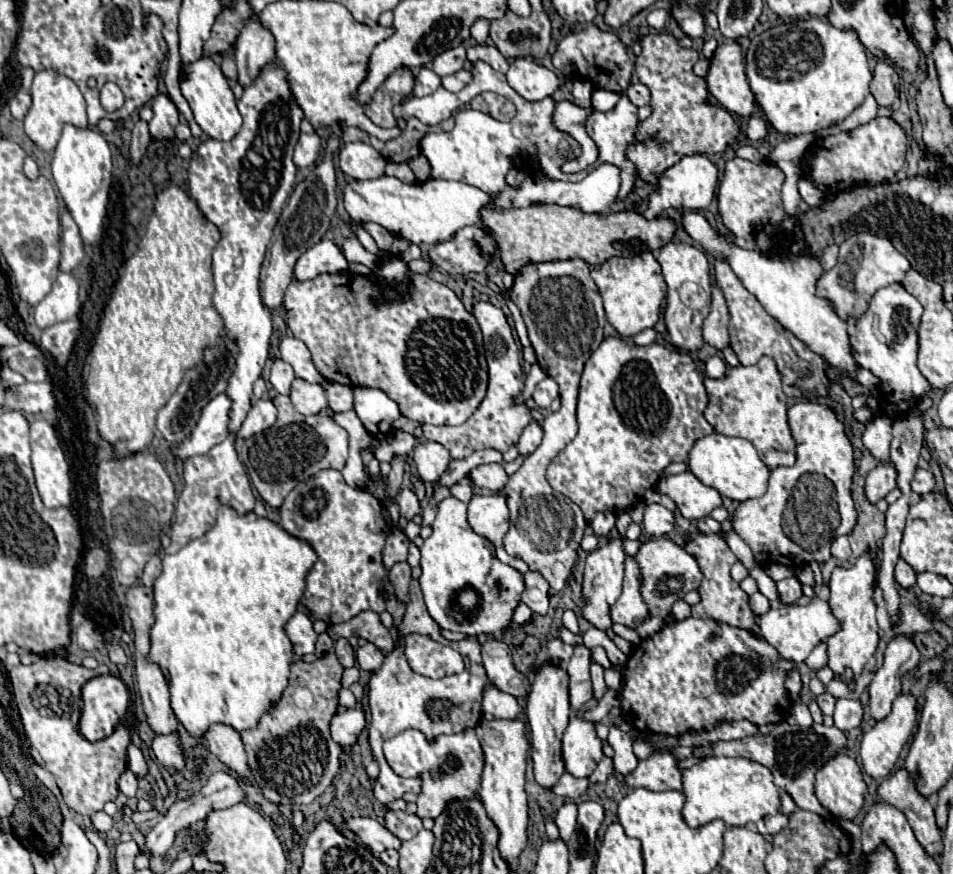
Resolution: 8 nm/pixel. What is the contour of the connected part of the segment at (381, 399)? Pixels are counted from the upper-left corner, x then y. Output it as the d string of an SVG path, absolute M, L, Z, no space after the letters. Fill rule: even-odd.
M353 388L355 392L355 412L369 434L377 436L381 426L389 426L401 416L397 404L381 390L375 388Z

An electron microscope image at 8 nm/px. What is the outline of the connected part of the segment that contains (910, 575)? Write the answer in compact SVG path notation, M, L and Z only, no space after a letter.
M899 558L899 562L895 564L895 580L903 588L911 588L915 584L915 570L903 558Z

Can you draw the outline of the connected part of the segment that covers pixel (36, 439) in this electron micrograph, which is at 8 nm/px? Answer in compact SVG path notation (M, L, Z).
M33 420L31 422L31 462L33 462L33 472L35 472L35 482L37 482L37 490L41 494L41 500L47 508L71 507L72 509L72 490L70 468L67 464L65 452L59 446L55 428L45 422L45 420Z

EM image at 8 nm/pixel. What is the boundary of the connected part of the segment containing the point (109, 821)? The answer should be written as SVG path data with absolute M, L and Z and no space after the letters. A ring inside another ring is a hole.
M99 810L99 812L91 814L91 824L93 824L93 828L95 828L97 832L105 834L105 832L109 832L109 830L113 828L113 818L107 816L103 810Z

